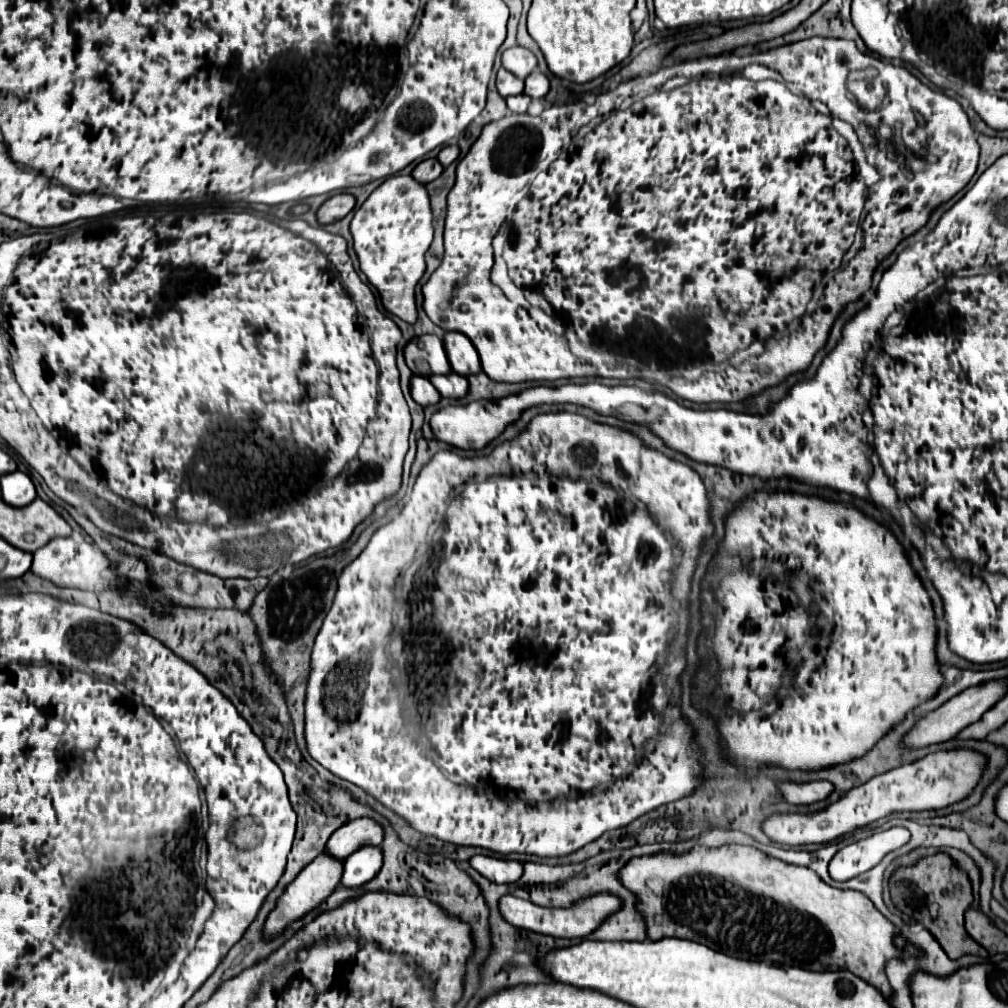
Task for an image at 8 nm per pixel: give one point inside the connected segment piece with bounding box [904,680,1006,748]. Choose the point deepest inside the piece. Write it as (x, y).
(942, 724)

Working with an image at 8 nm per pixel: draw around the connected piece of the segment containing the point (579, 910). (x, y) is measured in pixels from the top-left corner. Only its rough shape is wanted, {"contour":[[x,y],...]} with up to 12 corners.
{"contour":[[610,892],[570,908],[500,900],[510,924],[554,938],[586,938],[622,900]]}

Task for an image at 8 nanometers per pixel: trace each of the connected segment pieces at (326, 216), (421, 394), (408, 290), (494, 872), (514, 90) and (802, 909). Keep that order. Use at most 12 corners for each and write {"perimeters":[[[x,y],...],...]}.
{"perimeters":[[[336,194],[316,212],[318,222],[332,224],[354,208],[354,196]],[[412,376],[412,398],[422,408],[440,402],[426,376]],[[386,178],[356,210],[360,270],[416,322],[432,242],[428,192]],[[474,856],[470,866],[492,882],[522,876],[518,860]],[[500,68],[496,88],[508,98],[524,90],[524,80]],[[752,846],[632,858],[648,938],[836,964],[918,956],[854,890]]]}

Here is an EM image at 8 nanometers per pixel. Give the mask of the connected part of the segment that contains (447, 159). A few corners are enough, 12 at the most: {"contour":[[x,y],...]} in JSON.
{"contour":[[456,144],[444,146],[438,154],[438,160],[444,164],[452,164],[460,150]]}

